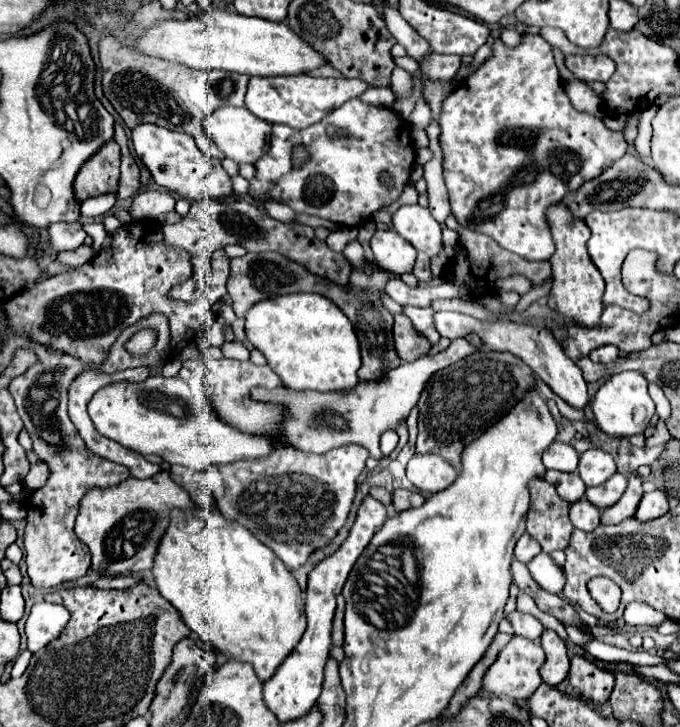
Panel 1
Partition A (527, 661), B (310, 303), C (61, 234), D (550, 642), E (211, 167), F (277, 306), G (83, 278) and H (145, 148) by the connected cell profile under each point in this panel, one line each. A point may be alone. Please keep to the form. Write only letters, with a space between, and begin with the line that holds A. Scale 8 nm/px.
A
B F
C
D
E H
G

